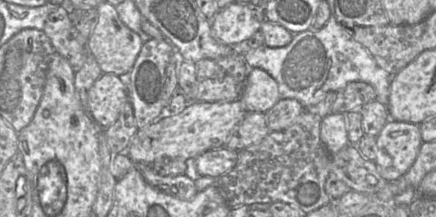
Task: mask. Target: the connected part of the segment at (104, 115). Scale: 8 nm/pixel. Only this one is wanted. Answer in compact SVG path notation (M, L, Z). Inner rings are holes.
M102 73L89 89L87 100L92 120L108 128L116 122L128 100L125 78Z

